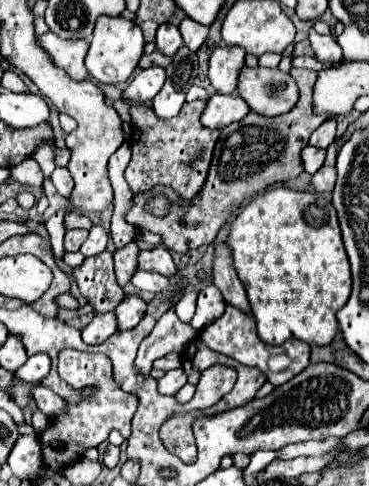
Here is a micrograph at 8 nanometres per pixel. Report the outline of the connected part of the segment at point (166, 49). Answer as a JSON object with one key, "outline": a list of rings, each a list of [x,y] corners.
{"outline":[[[162,23],[156,31],[156,49],[162,55],[170,55],[178,51],[178,47],[182,45],[182,35],[178,33],[178,27],[172,23]]]}

